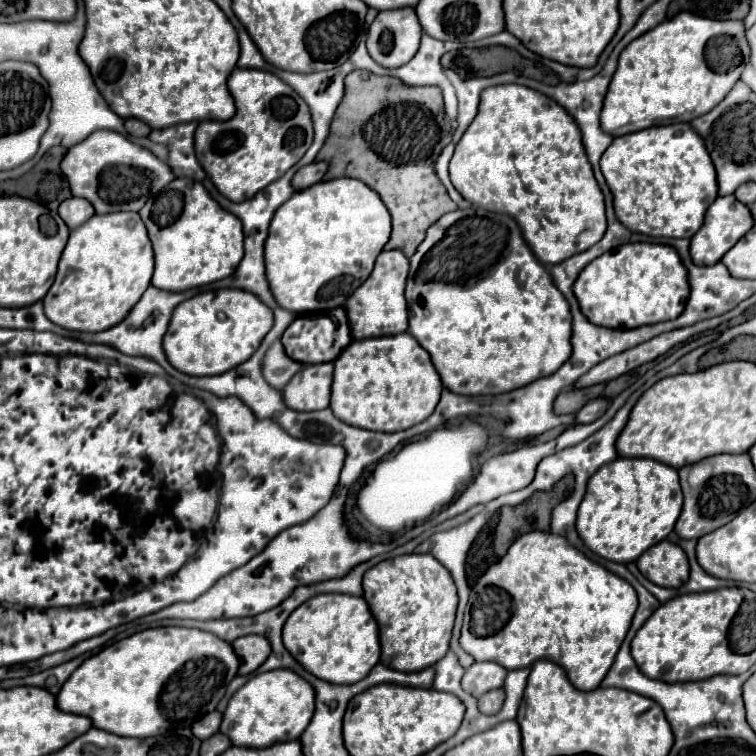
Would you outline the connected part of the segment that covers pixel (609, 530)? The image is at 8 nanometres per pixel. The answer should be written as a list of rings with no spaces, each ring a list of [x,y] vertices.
[[[617,458],[589,478],[575,526],[583,544],[593,554],[629,564],[673,532],[681,506],[683,492],[675,468],[651,458]]]

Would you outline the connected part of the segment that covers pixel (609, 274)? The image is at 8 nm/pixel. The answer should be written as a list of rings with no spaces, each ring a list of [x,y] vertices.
[[[625,244],[587,264],[573,284],[581,312],[595,326],[607,328],[639,328],[675,320],[689,298],[687,270],[679,254],[663,244]]]

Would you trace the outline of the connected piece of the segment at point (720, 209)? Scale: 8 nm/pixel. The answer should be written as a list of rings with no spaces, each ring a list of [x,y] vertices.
[[[719,196],[707,210],[705,224],[699,228],[699,232],[691,238],[691,260],[699,266],[711,266],[721,260],[721,256],[749,230],[753,228],[751,212],[745,204],[741,204],[735,196]]]

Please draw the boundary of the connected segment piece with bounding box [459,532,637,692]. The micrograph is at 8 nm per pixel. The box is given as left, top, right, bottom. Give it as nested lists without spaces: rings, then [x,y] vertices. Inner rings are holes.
[[[529,532],[525,536],[519,536],[509,546],[507,554],[487,568],[477,584],[495,586],[509,592],[513,598],[513,612],[509,622],[493,636],[477,638],[473,634],[461,634],[461,648],[471,654],[475,662],[489,660],[501,664],[507,670],[529,668],[537,660],[551,660],[559,664],[567,672],[571,684],[583,692],[595,690],[605,678],[637,610],[637,594],[623,578],[585,558],[567,540],[563,540],[563,536],[547,532]]]

